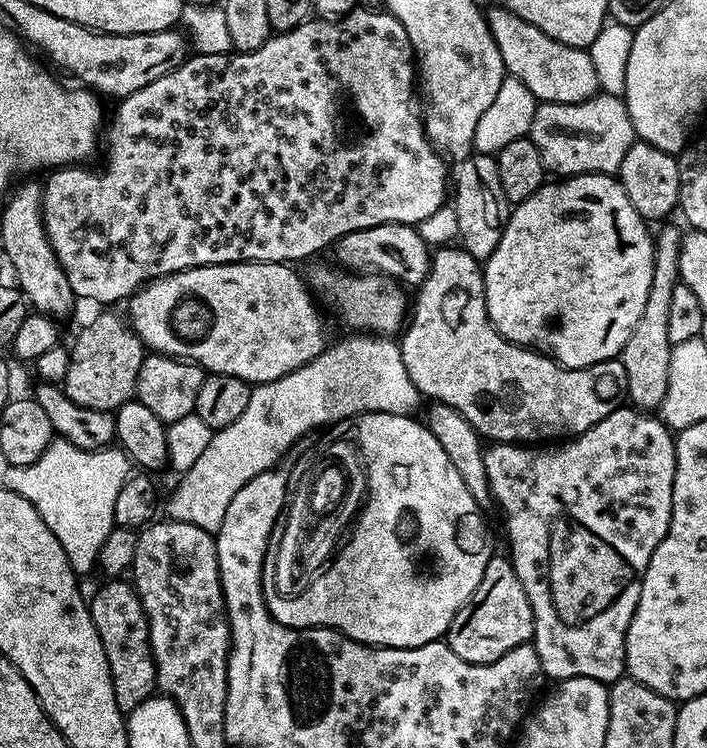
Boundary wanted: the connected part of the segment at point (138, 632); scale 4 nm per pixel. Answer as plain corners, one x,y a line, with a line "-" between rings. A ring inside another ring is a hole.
112,578
104,583
108,584
102,585
93,596
90,596
92,621
98,629
98,638
102,638
102,650
106,650
114,698
120,711
127,714
157,691
150,630
148,619
142,610
142,602
131,583
120,578

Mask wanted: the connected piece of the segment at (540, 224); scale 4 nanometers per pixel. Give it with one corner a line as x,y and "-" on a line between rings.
592,172
589,176
569,176
555,182
557,184
546,182
534,194
530,194
530,198
509,211
494,254
490,254
490,258
482,264
484,304
488,308
490,322
510,343
545,353
564,368
589,368
604,360
617,359
624,351
626,338
630,338
634,326
638,326
638,318
642,318
646,294
650,294
650,278
654,274
654,236
651,231
648,233
649,225
638,214
638,210
630,206
630,198
626,198
626,190
615,175

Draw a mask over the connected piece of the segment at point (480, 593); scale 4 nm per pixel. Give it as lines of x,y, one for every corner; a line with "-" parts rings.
493,554
482,574
482,582
478,582
478,590
474,590
466,606
462,606
458,614
454,614
454,622
450,622
446,642
450,650
458,654
458,658
471,664
489,664
502,658
502,654
529,643
535,630
530,598
526,598
526,590
511,559
507,555

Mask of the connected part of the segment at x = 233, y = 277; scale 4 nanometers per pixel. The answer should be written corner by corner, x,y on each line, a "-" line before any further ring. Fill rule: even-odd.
251,262
184,268
150,280
139,288
127,301
126,319
140,335
145,349
153,353
177,360
191,360
205,373
242,378
249,386
274,382
318,358
326,347
324,320
312,301
313,293
305,277
303,280
292,268
295,267
287,263

